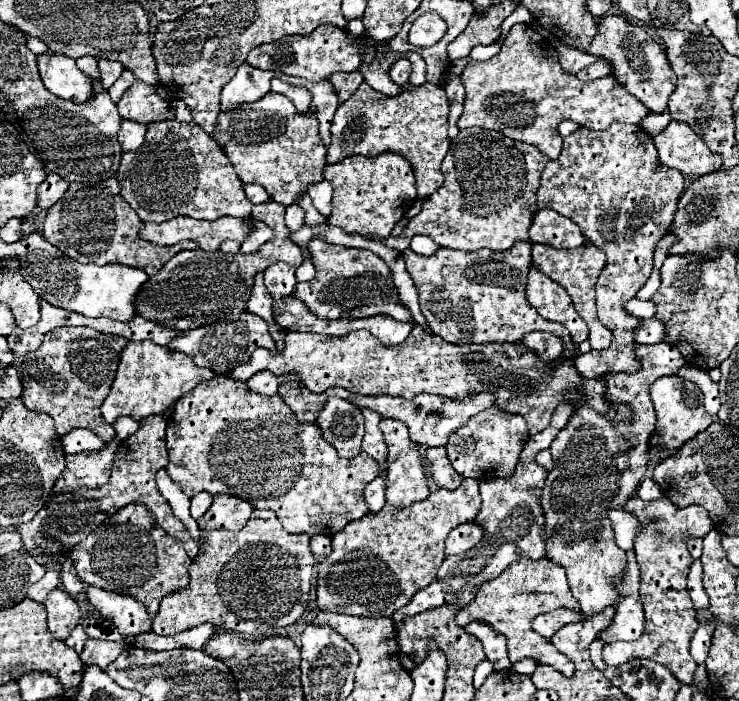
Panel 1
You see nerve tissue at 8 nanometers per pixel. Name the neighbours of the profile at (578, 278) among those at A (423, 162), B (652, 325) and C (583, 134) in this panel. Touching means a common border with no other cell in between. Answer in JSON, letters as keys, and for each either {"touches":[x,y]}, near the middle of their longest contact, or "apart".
{"A":"apart","B":"apart","C":{"touches":[595,297]}}

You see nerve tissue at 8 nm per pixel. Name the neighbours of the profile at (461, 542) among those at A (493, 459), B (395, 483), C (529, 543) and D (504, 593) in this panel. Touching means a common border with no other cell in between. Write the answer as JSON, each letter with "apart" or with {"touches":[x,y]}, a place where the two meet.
{"A":"apart","B":"apart","C":{"touches":[473,545]},"D":"apart"}

